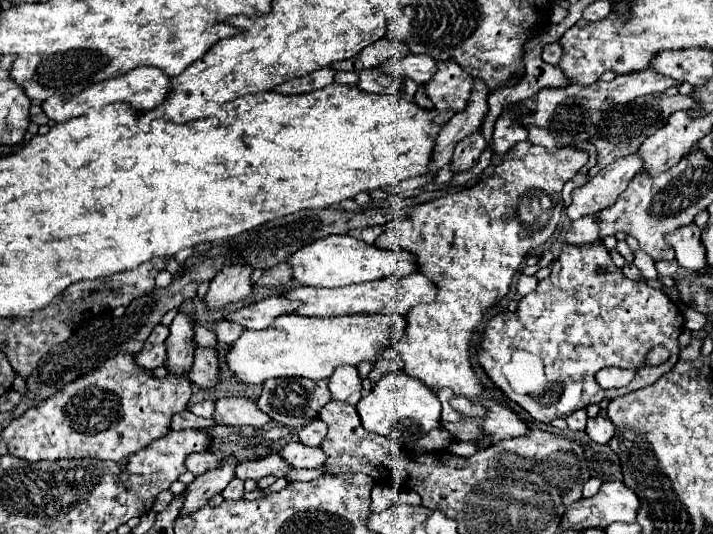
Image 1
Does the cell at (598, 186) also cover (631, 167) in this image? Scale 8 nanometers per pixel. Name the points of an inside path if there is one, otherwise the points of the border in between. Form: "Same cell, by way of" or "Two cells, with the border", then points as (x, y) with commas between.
Same cell, by way of (608, 180), (629, 167)

